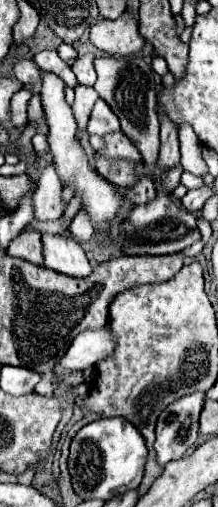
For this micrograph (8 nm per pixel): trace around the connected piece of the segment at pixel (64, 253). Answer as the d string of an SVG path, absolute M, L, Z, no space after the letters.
M42 235L44 243L44 265L56 273L68 277L88 277L92 267L80 247L70 235Z

